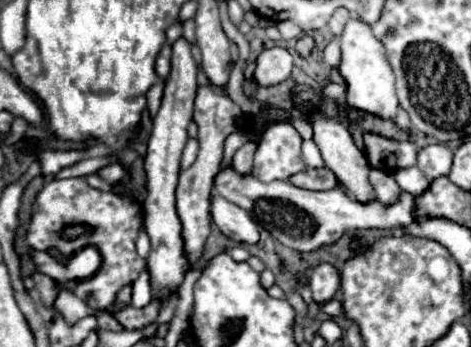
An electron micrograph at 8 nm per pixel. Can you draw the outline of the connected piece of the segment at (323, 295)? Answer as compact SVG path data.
M321 263L313 269L311 279L309 279L309 287L313 291L313 301L317 305L323 305L327 301L333 299L333 295L339 289L339 273L333 265L329 263Z

